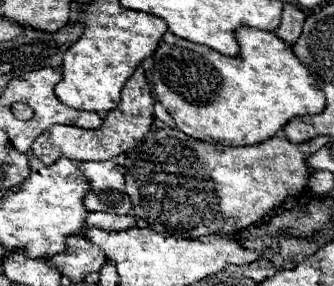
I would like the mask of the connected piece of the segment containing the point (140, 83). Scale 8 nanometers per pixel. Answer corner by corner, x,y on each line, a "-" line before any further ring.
136,68
134,74
130,76
130,80
122,88
122,98
120,98
118,106
106,114
104,124
100,128
86,130
86,128
76,128
76,126
68,126
68,124
52,126
34,140
32,152
46,166
54,164
58,160
58,156
68,156
70,160
78,160
78,162
84,162
84,160
110,160
110,158
126,152
128,148
132,148
138,140
142,140
146,136
146,132
150,130
150,124
154,120
152,106
154,106
154,98
150,94
144,70

